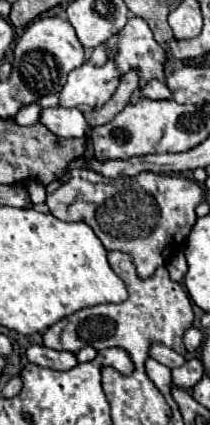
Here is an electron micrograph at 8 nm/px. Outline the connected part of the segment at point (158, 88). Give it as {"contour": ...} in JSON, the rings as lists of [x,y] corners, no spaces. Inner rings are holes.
{"contour":[[[150,80],[144,90],[142,90],[142,96],[144,98],[150,98],[150,100],[168,100],[170,98],[170,90],[164,82],[160,80]]]}

